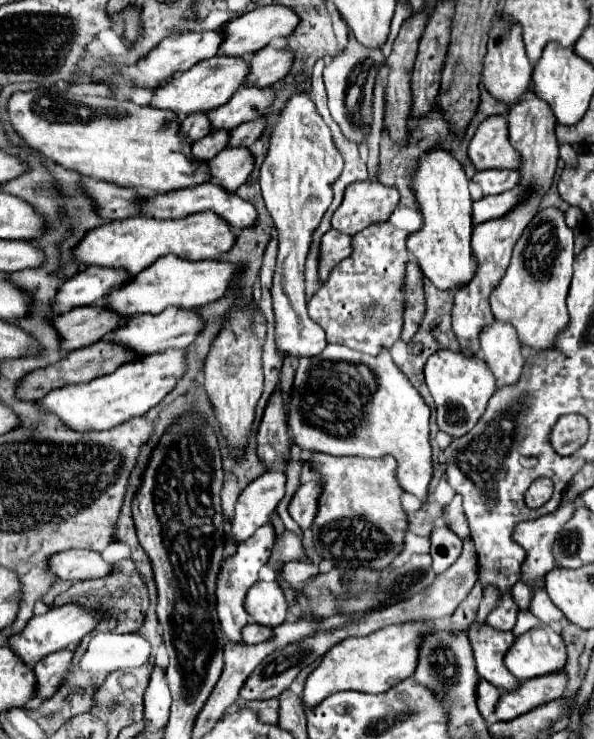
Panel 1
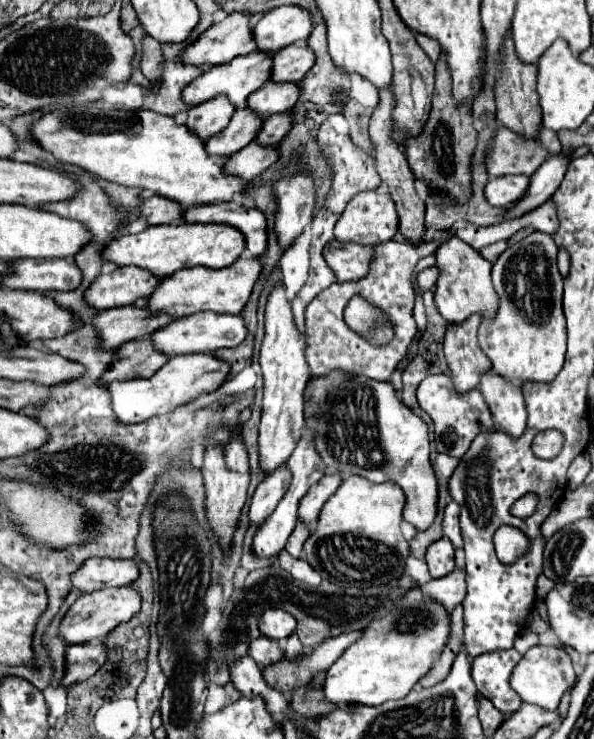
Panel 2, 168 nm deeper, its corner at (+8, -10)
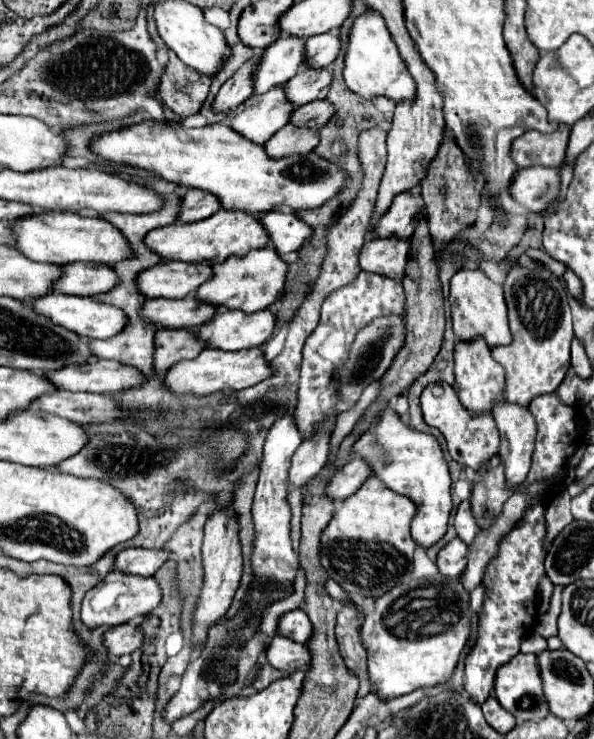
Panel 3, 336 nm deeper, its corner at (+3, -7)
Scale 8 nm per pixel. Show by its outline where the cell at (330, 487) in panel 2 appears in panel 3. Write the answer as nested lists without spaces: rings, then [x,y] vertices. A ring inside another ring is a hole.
[[[350,460],[338,472],[332,474],[332,478],[326,484],[326,496],[330,496],[332,502],[342,502],[346,496],[354,494],[358,486],[370,476],[370,468],[366,468],[364,460]]]

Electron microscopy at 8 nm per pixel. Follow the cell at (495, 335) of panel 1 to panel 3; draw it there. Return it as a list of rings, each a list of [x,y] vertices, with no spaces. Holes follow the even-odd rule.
[[[498,402],[492,408],[500,430],[500,458],[506,466],[508,484],[522,484],[534,452],[536,420],[528,408],[510,402]]]

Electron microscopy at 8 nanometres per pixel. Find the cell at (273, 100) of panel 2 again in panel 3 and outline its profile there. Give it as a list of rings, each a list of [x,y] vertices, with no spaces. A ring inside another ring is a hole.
[[[304,66],[292,80],[282,84],[280,88],[284,90],[288,102],[292,102],[294,106],[302,106],[306,102],[312,102],[312,100],[320,98],[322,90],[328,88],[330,80],[332,80],[330,66],[320,68],[320,70]]]

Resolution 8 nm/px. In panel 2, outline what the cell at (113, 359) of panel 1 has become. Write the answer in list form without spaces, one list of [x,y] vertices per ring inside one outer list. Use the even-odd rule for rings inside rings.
[[[149,337],[141,341],[129,341],[119,347],[113,365],[103,373],[103,381],[111,383],[111,381],[135,379],[135,377],[149,379],[169,359],[171,359],[169,355],[161,355],[161,351],[157,351],[153,343],[149,343]]]

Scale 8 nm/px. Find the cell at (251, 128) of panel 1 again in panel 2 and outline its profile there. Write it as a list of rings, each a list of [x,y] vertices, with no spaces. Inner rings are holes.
[[[287,111],[267,117],[261,133],[257,135],[257,143],[277,147],[283,141],[283,137],[289,133],[289,127],[293,127],[293,117]]]

